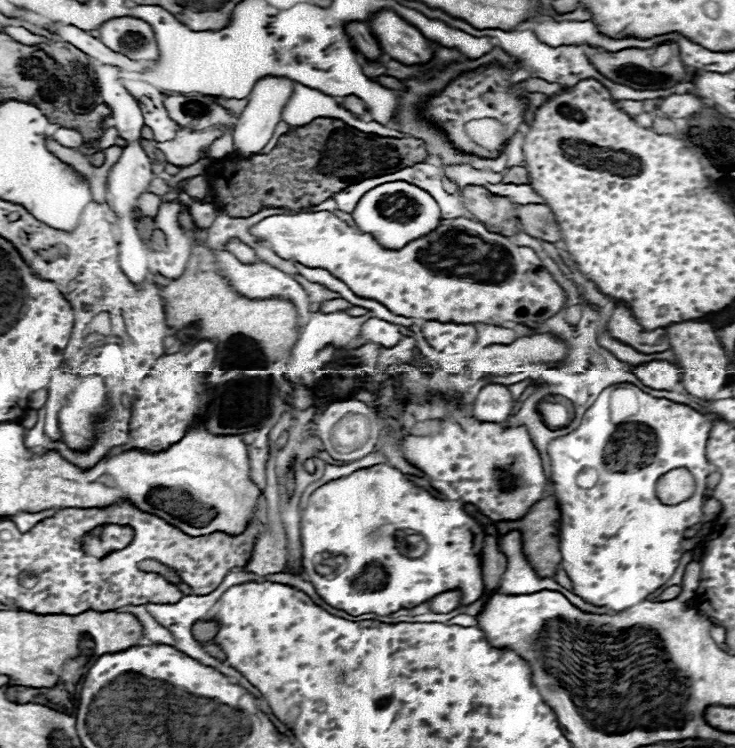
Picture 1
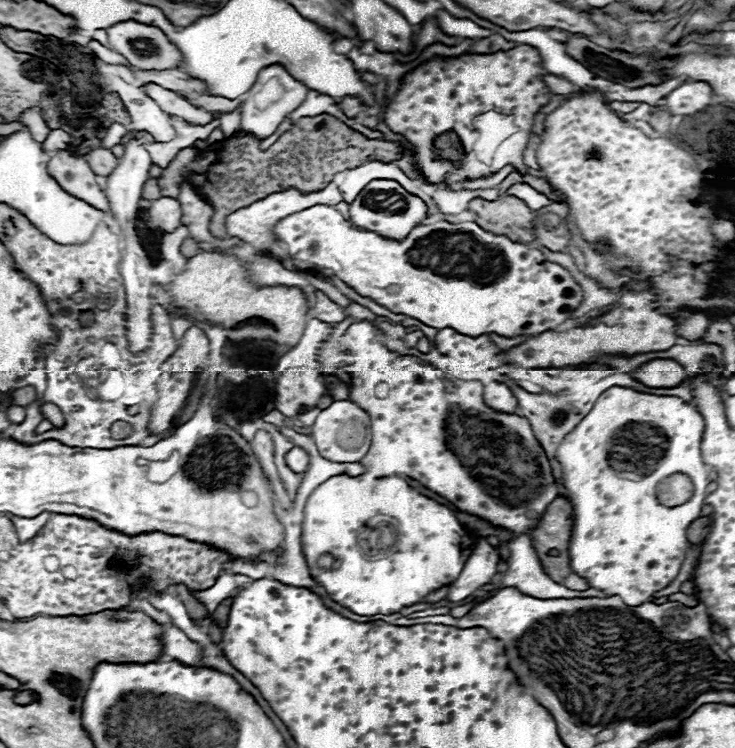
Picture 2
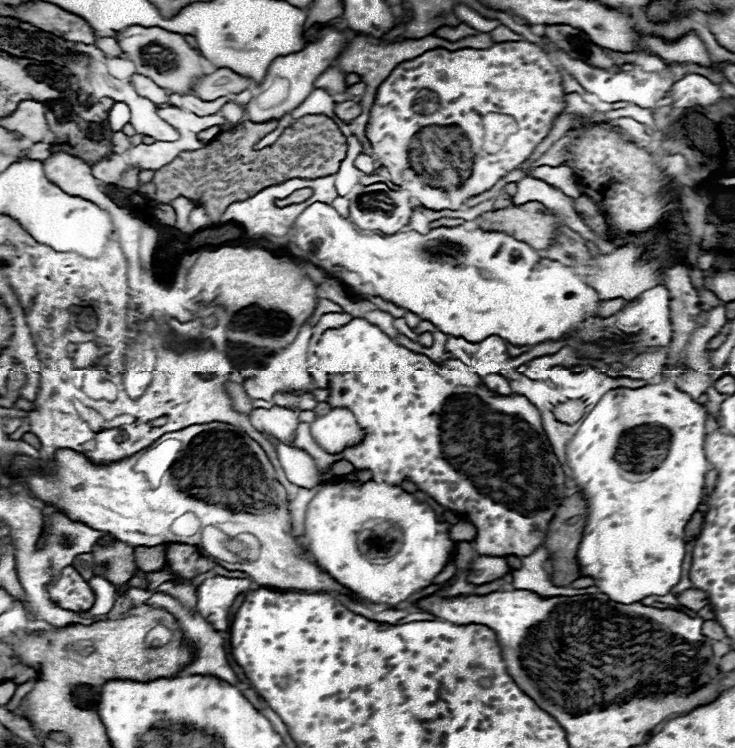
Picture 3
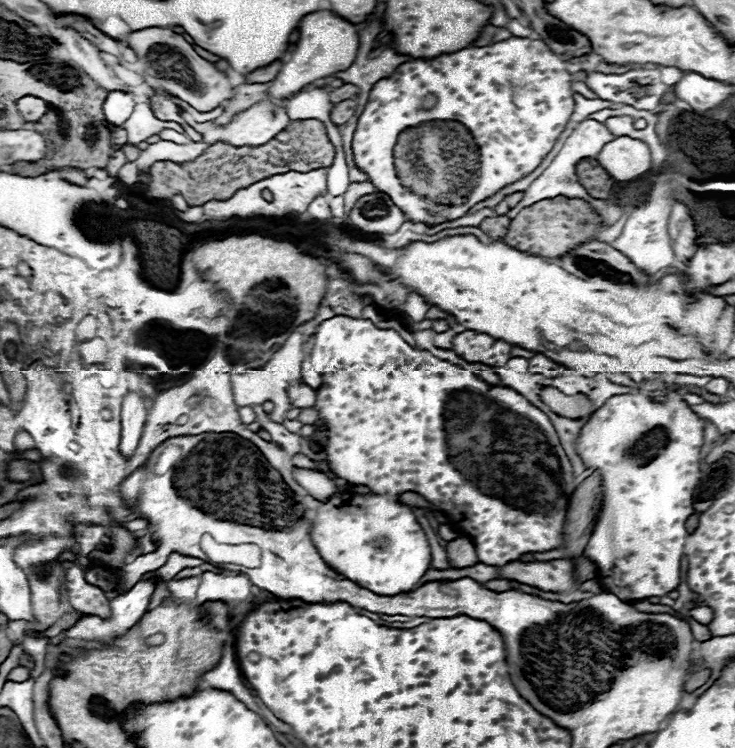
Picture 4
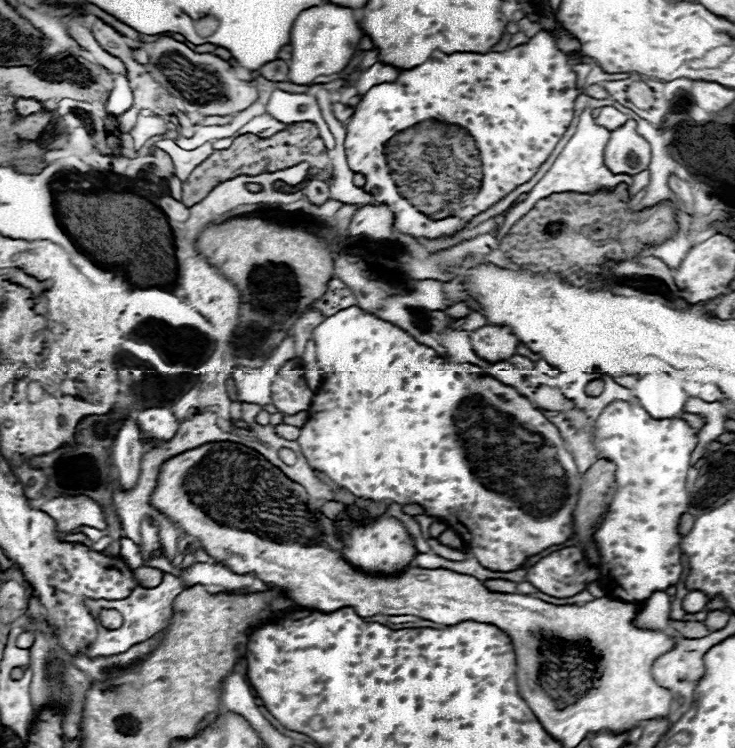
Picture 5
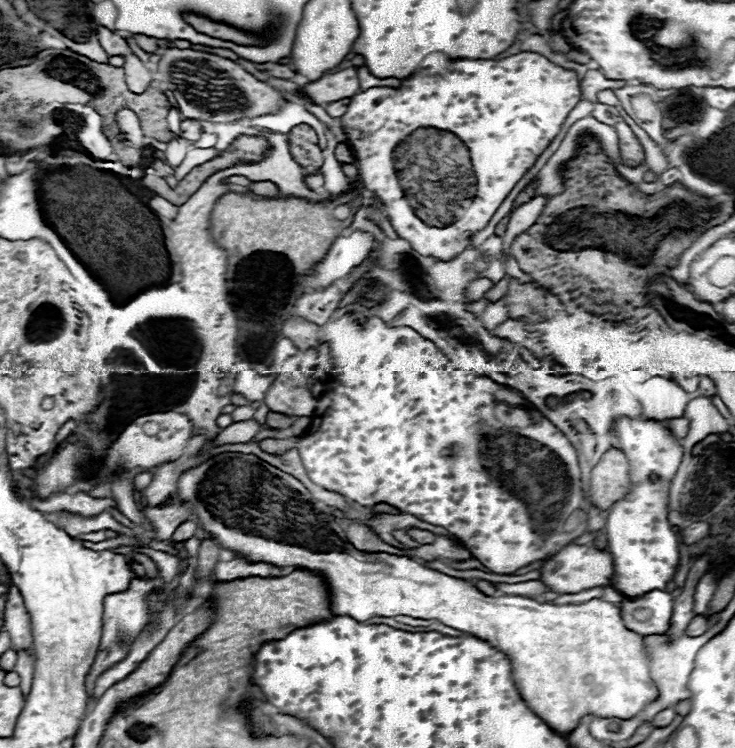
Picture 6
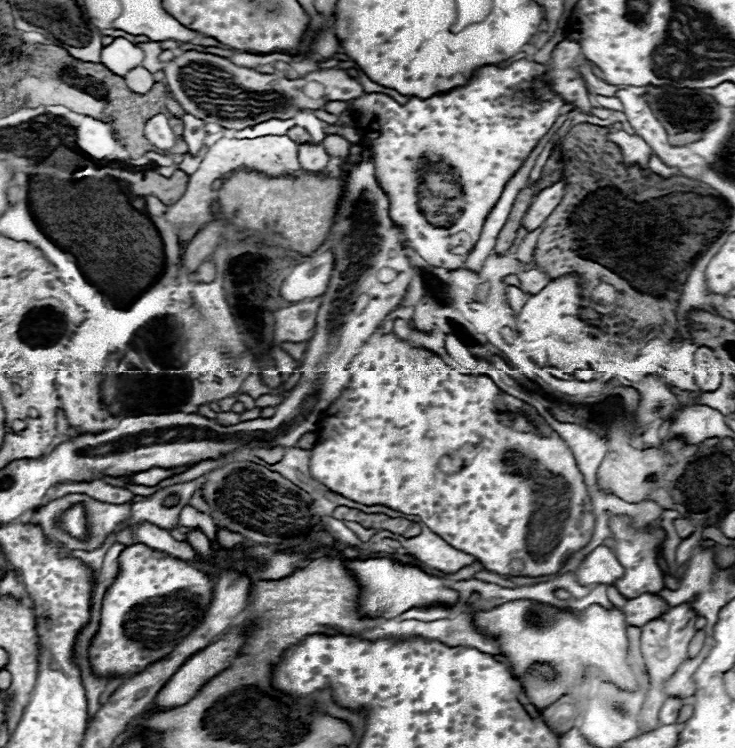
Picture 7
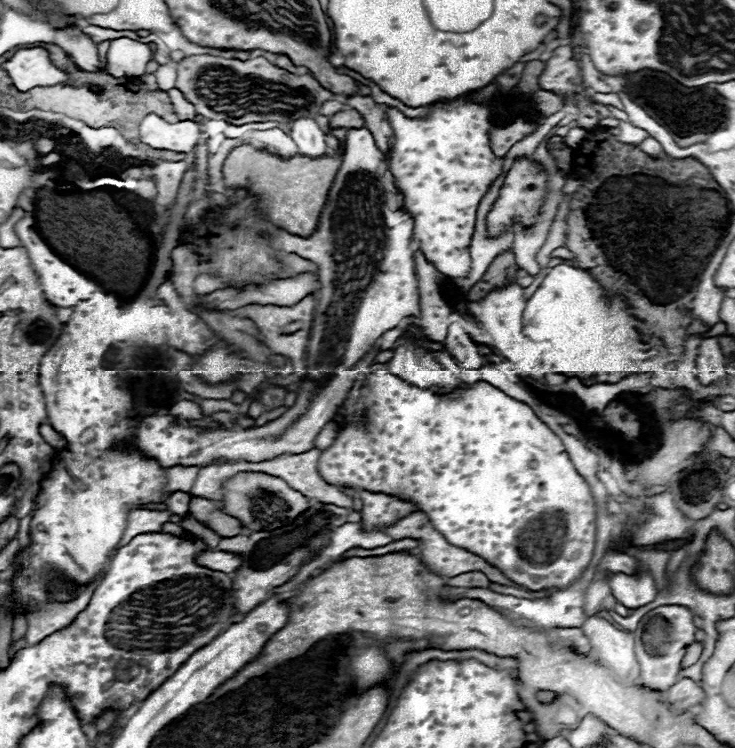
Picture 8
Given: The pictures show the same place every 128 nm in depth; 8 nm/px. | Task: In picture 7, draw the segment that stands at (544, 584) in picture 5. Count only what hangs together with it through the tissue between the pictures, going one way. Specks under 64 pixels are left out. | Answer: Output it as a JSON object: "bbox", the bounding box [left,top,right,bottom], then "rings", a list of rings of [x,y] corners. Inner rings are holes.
{"bbox":[576,546,624,586],"rings":[[[598,546],[588,554],[576,570],[578,582],[582,586],[590,584],[614,584],[624,574],[624,566],[618,556],[608,546]]]}

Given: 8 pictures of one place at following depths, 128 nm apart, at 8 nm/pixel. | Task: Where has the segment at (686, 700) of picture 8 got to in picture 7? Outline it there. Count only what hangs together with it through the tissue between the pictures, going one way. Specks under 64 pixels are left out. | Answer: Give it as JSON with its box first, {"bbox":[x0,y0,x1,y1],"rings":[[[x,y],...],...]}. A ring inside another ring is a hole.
{"bbox":[660,696,684,724],"rings":[[[672,696],[672,698],[668,698],[666,702],[664,702],[664,706],[660,708],[660,724],[674,724],[676,722],[676,718],[678,718],[678,714],[680,714],[680,708],[684,706],[684,698],[676,698],[676,696]]]}

